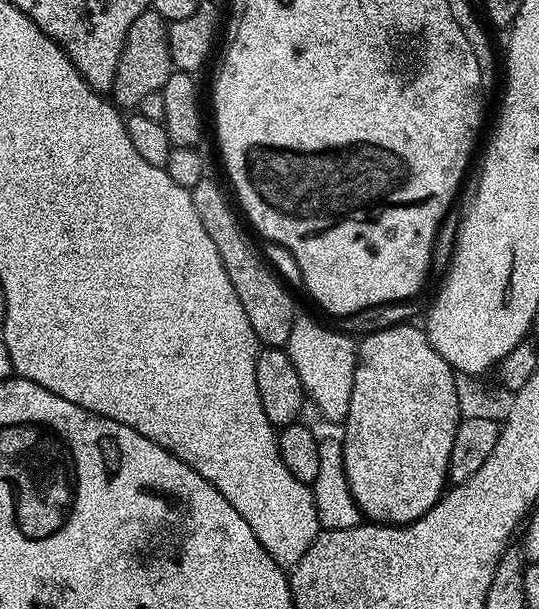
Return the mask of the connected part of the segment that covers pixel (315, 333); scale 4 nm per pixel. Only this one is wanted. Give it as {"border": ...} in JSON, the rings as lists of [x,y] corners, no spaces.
{"border":[[[295,318],[292,333],[284,348],[290,356],[292,365],[296,365],[296,373],[300,375],[302,389],[307,400],[332,422],[341,424],[348,413],[348,405],[352,401],[352,381],[356,378],[354,370],[358,364],[356,343],[349,334],[341,330],[333,331],[314,319]]]}

